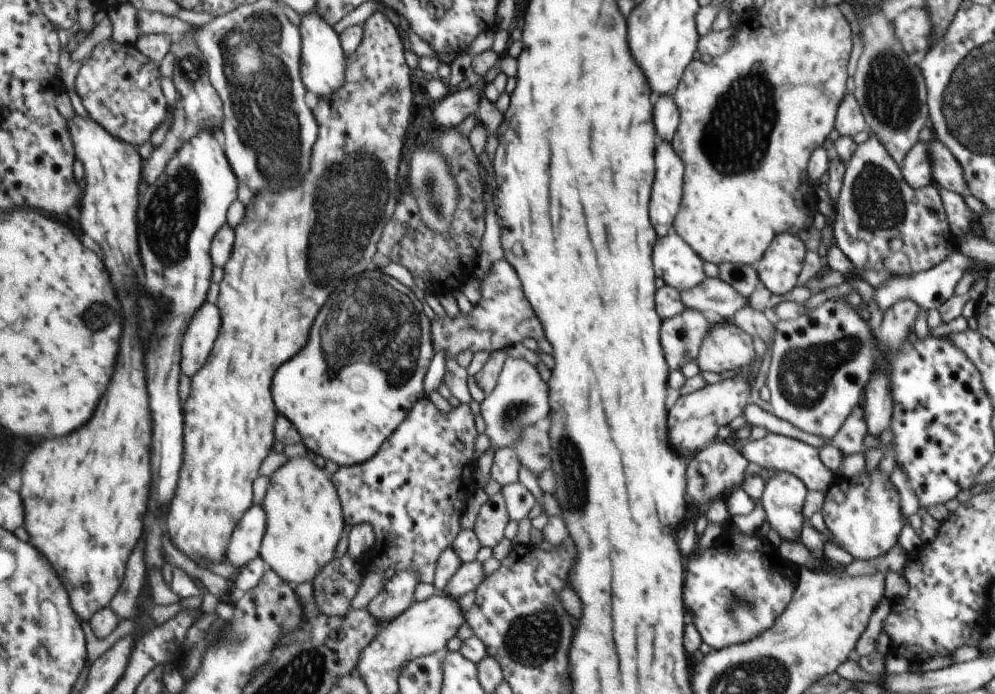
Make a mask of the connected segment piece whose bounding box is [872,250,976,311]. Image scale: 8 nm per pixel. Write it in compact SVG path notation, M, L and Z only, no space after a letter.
M955 250L949 258L942 260L941 263L935 267L931 267L929 270L914 273L913 275L895 274L889 281L874 289L875 294L872 299L882 311L890 307L894 302L903 299L911 299L913 302L916 302L921 310L927 311L930 308L938 309L943 302L954 296L953 287L957 284L961 276L966 271L973 271L975 268L976 266L972 258Z

